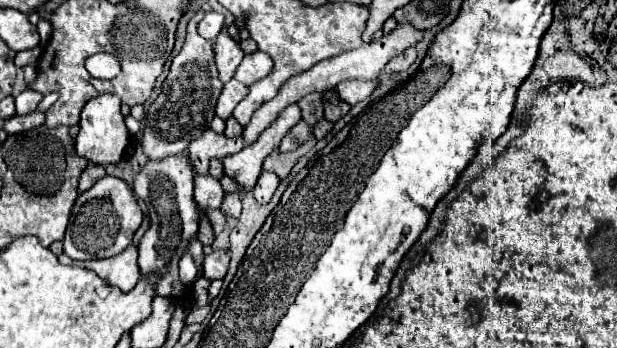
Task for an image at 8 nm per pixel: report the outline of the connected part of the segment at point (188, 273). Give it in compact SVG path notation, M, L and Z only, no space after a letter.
M184 253L178 262L180 281L184 281L184 285L188 285L188 289L192 289L194 281L196 281L196 265L192 261L192 255L190 253Z

